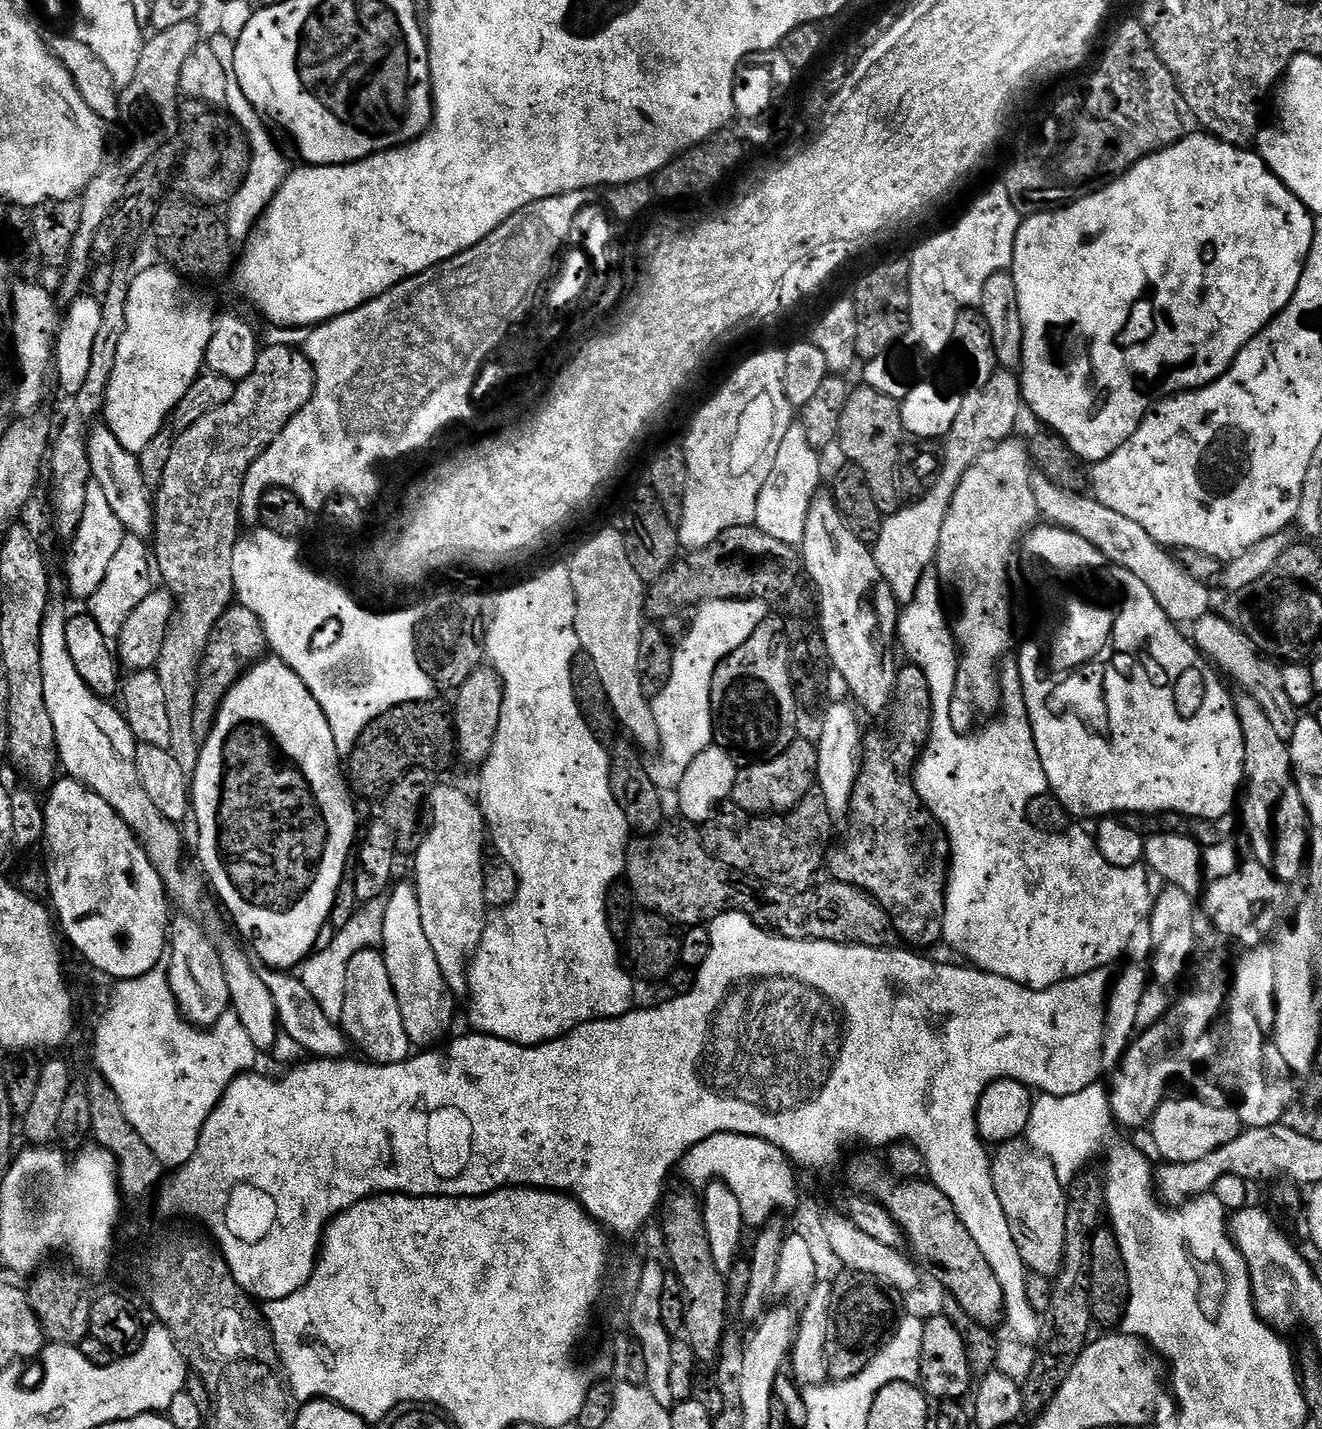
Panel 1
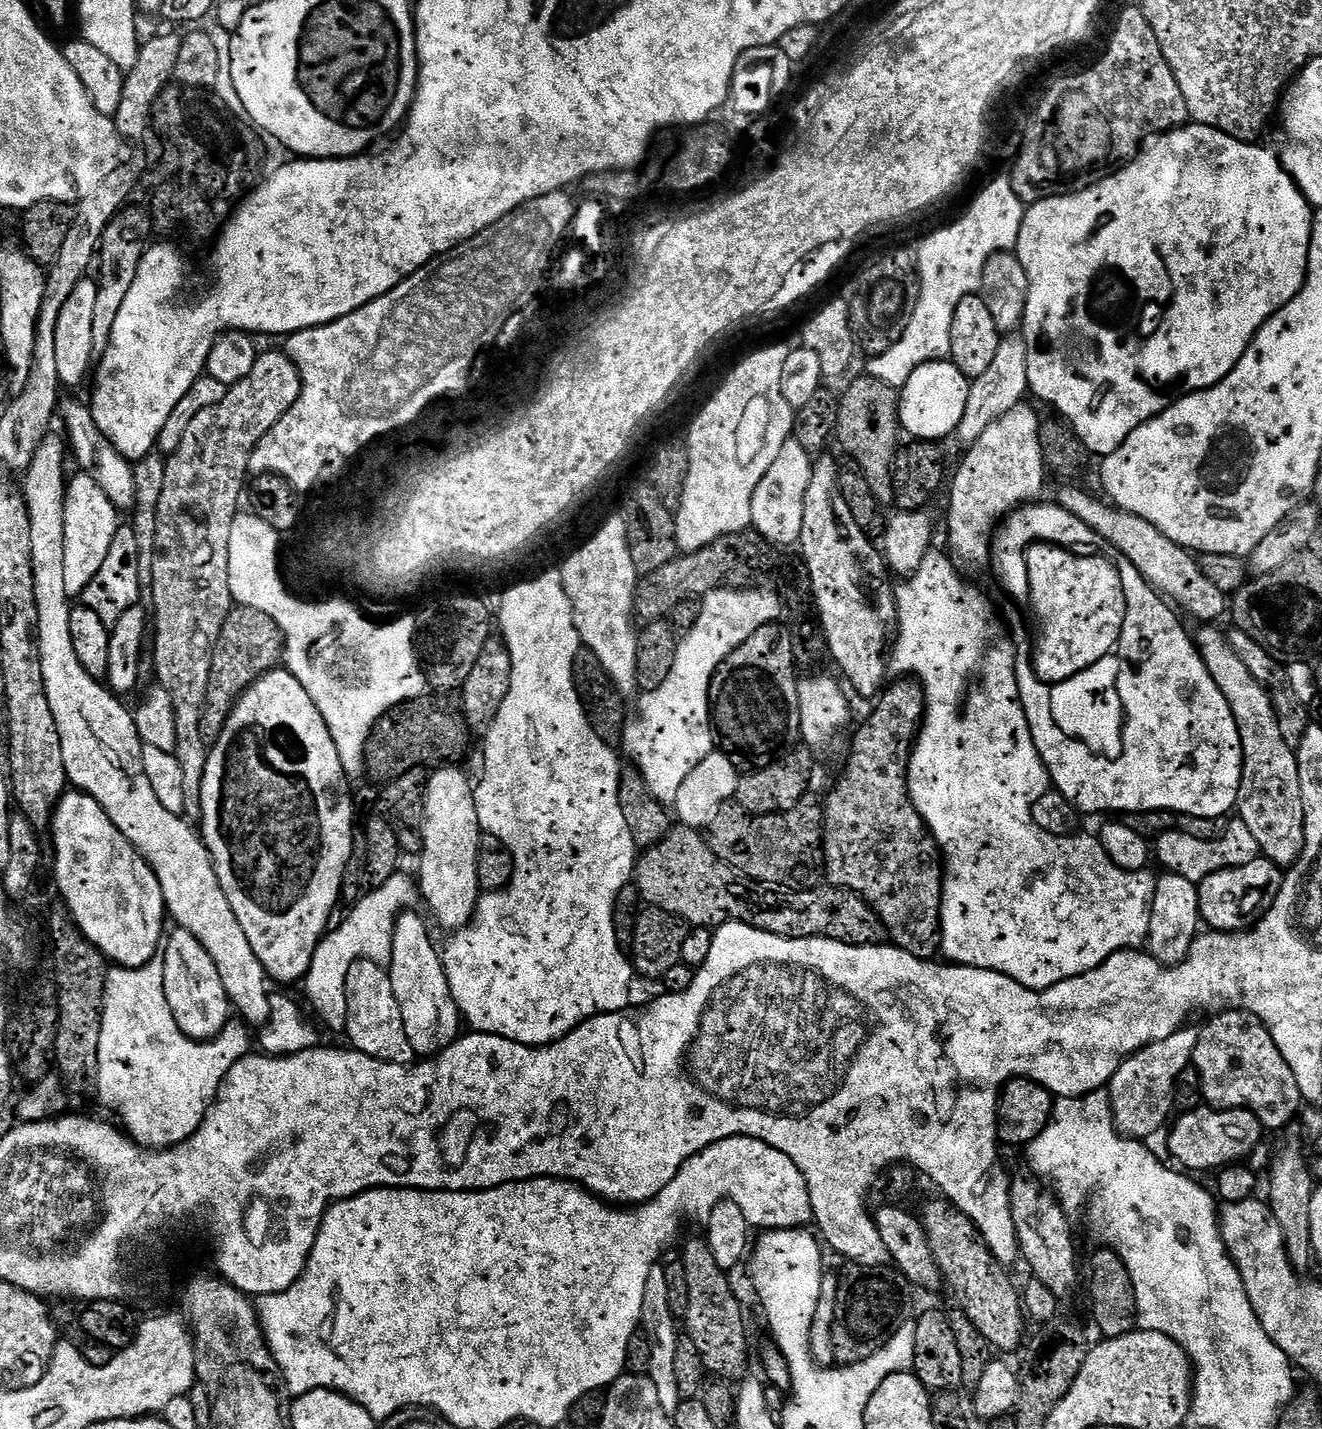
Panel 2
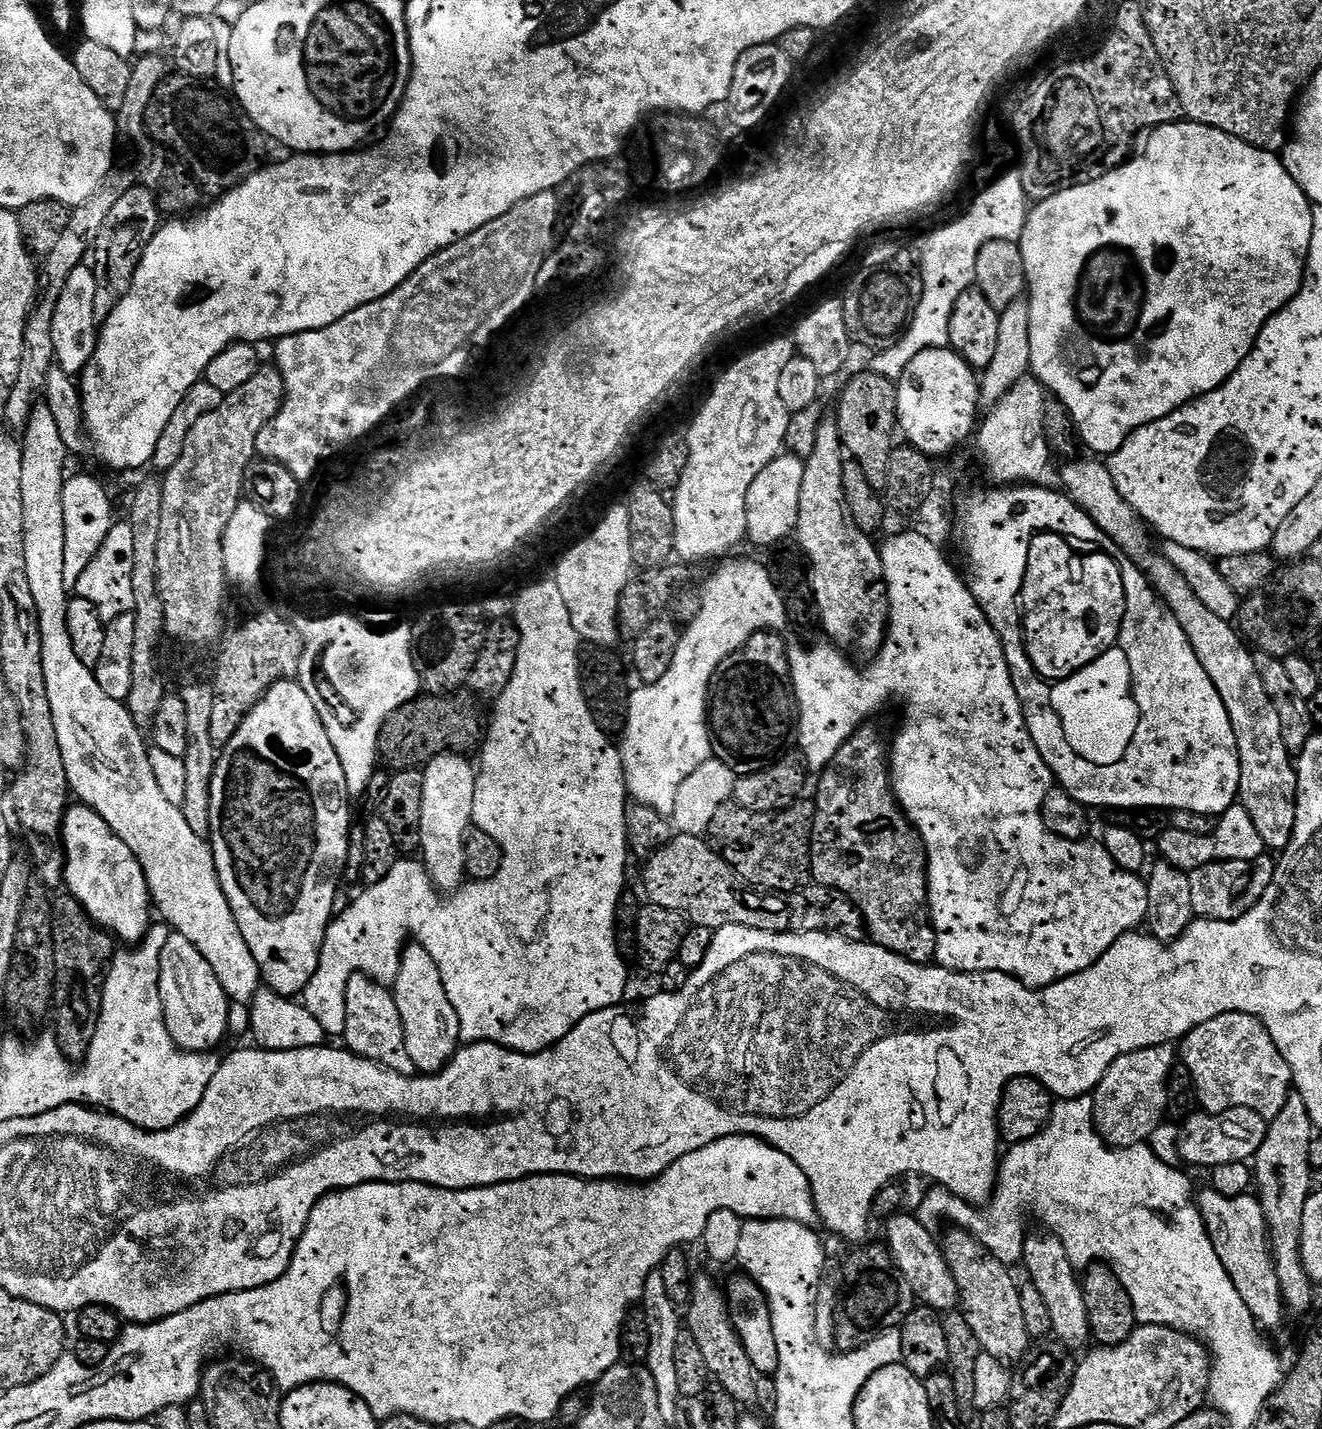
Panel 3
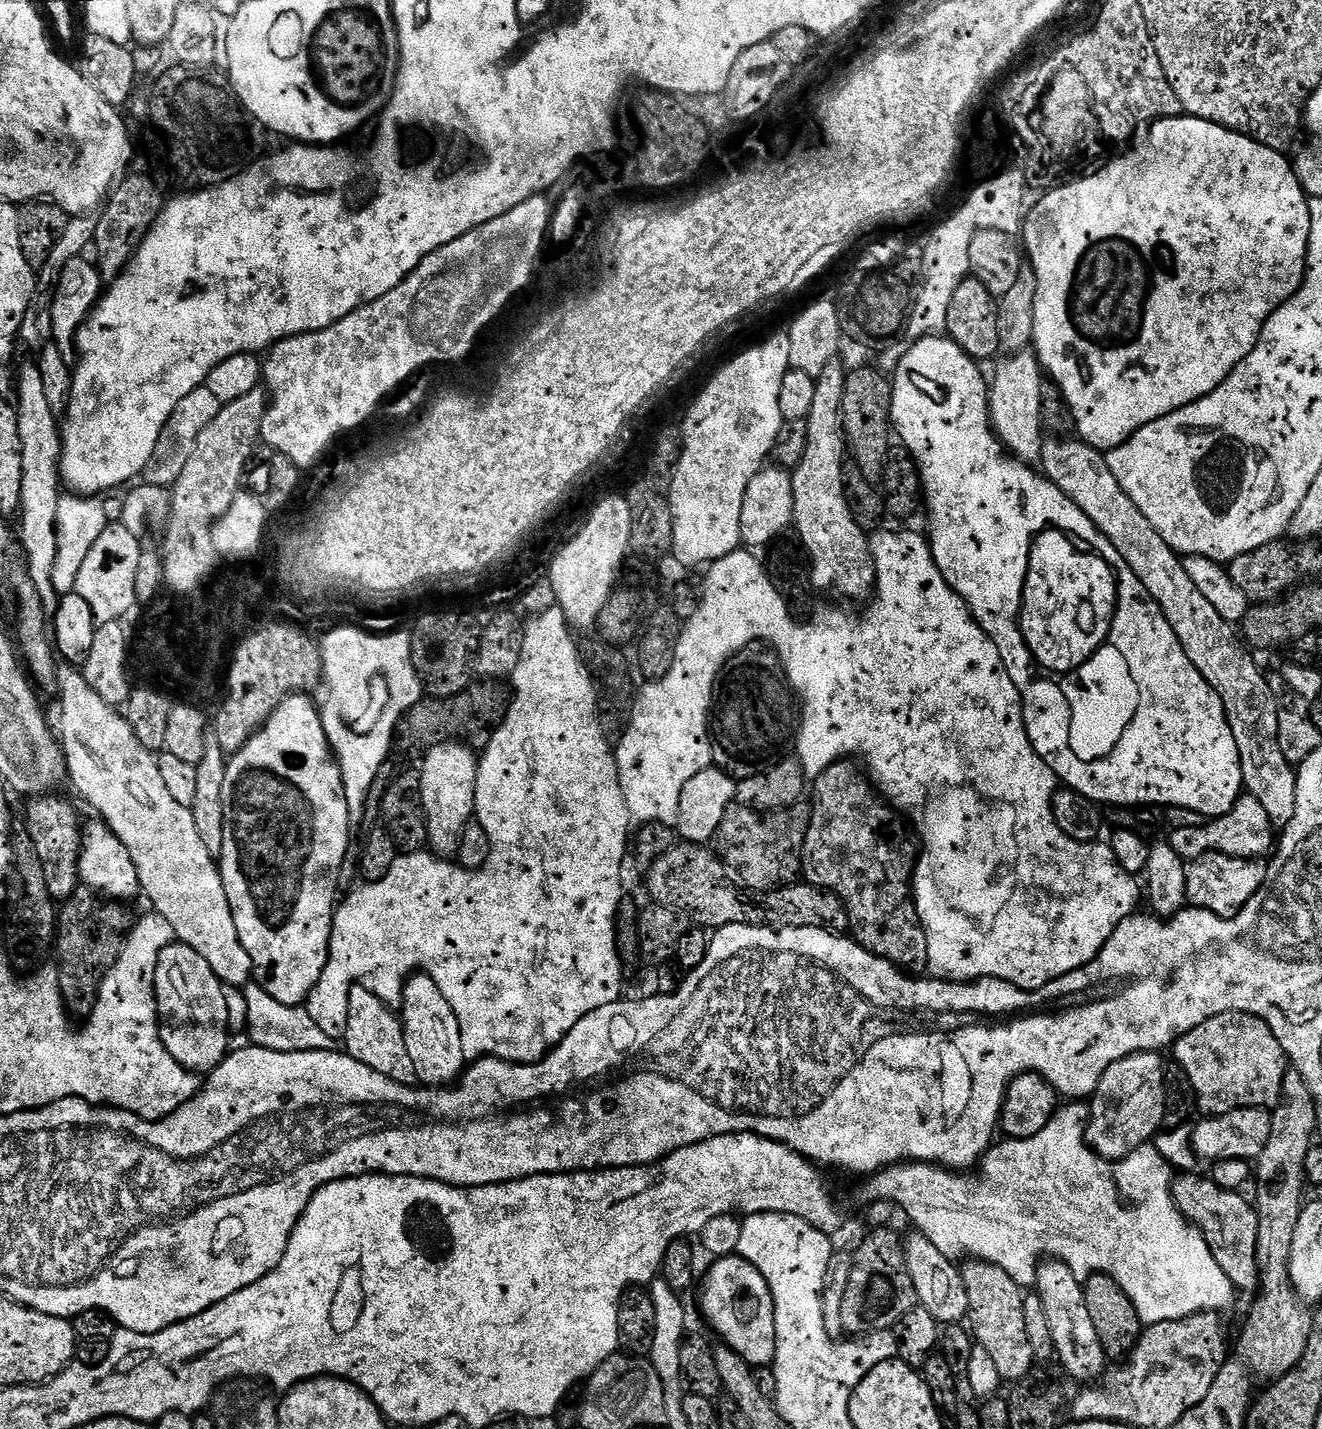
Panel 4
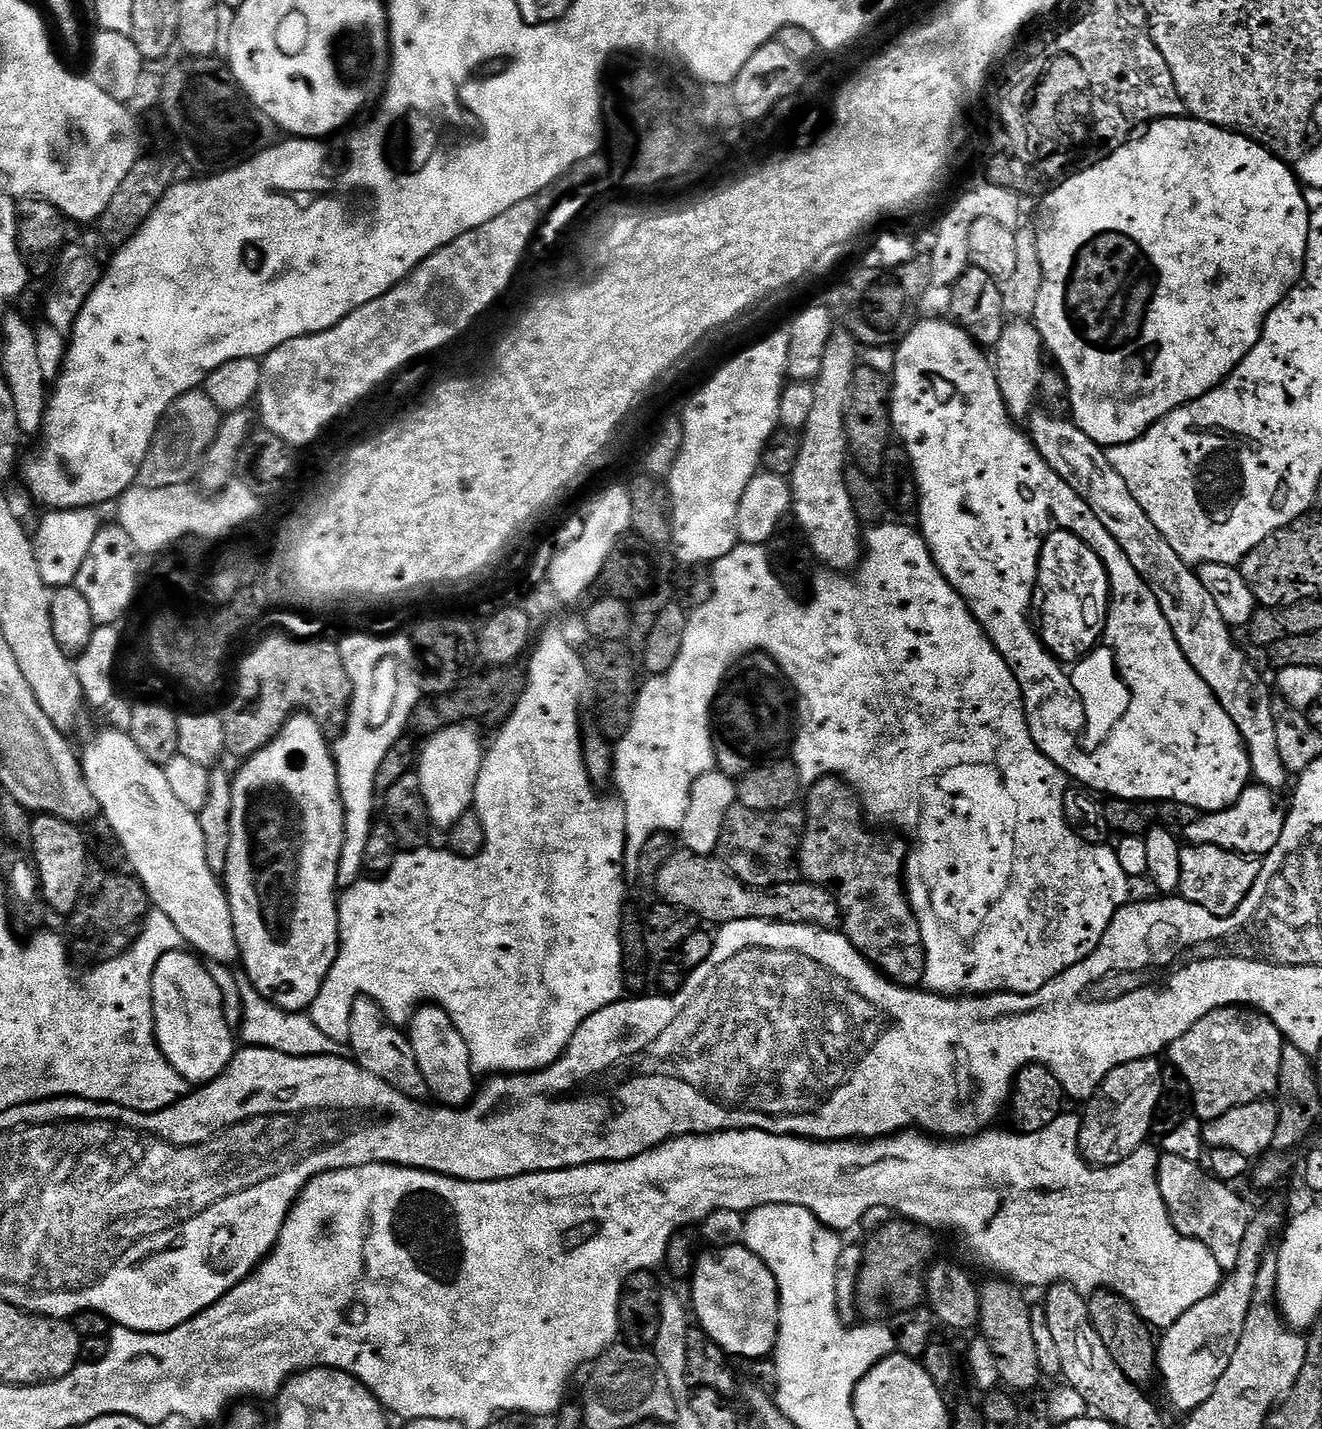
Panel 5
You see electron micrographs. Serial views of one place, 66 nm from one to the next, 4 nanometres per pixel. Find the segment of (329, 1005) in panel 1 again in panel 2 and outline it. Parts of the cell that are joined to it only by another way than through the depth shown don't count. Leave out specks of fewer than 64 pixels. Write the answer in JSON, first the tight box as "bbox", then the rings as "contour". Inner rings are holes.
{"bbox":[302,874,418,1033],"contour":[[[403,874],[391,876],[382,886],[365,891],[351,905],[349,912],[352,913],[336,929],[333,927],[314,950],[314,958],[302,987],[313,1010],[330,1031],[343,1033],[348,1022],[346,974],[350,966],[355,960],[369,960],[385,966],[392,963],[392,935],[396,918],[401,912],[411,909],[415,900],[418,900],[417,881]]]}

